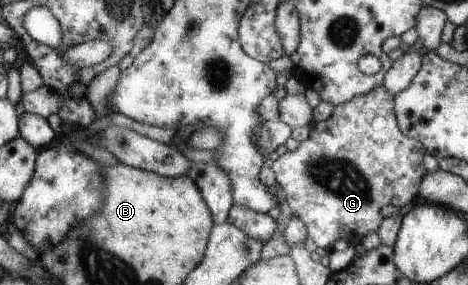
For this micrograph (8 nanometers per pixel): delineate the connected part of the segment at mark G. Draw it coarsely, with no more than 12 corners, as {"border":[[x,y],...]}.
{"border":[[380,84],[273,161],[317,247],[419,200],[427,151]]}

